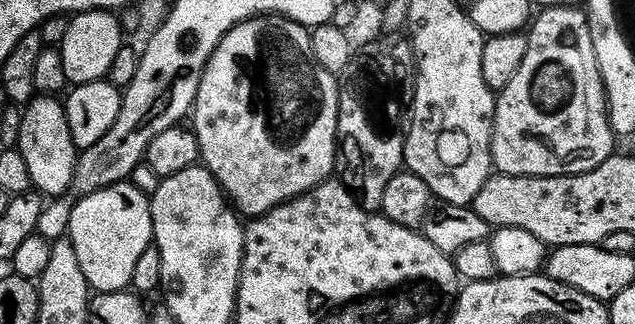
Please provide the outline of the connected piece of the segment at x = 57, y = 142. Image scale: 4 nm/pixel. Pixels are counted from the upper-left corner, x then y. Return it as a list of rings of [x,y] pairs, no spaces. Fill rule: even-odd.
[[[39,93],[25,103],[16,148],[24,156],[24,164],[28,164],[32,187],[37,193],[57,196],[69,191],[80,151],[72,140],[72,132],[68,132],[66,107],[57,97]]]

